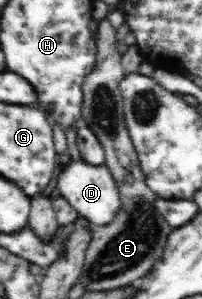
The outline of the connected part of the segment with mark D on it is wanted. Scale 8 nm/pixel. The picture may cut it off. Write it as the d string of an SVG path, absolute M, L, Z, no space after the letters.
M82 160L70 161L58 175L57 187L61 197L65 198L81 216L86 217L93 226L110 224L121 207L119 190L108 167L94 166Z

